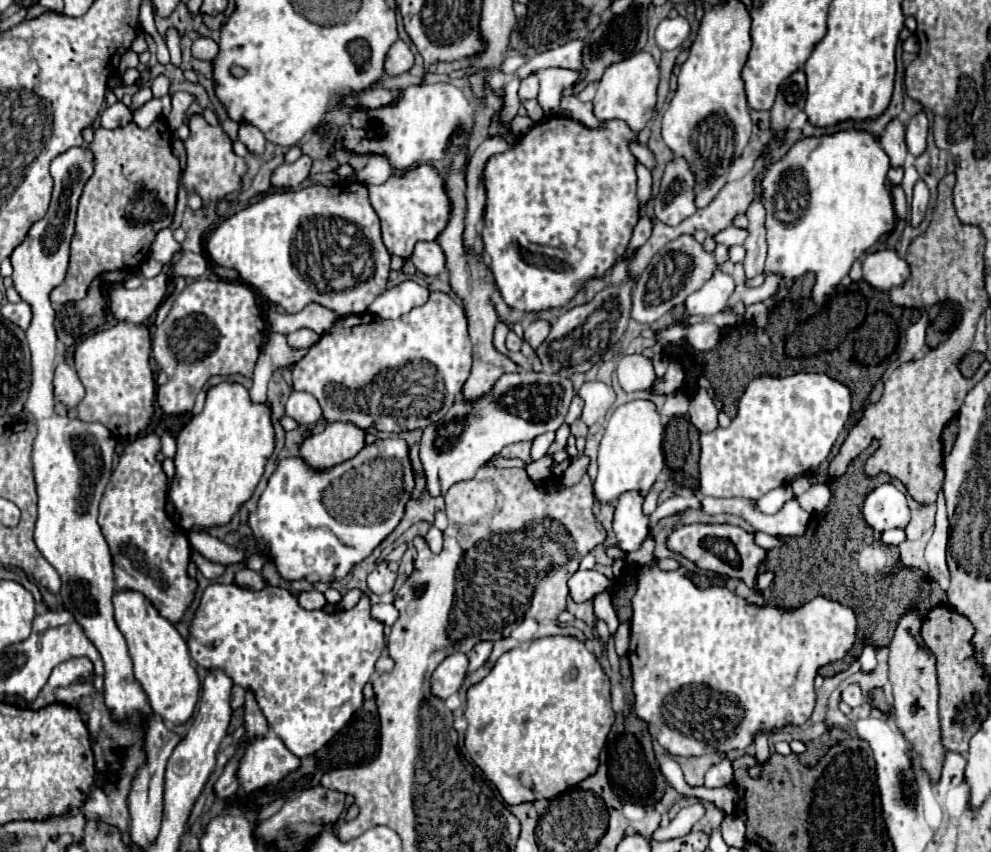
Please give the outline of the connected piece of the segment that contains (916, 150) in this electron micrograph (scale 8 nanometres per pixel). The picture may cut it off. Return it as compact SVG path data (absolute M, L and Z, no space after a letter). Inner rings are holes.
M918 113L912 117L906 129L908 153L914 157L920 157L926 151L926 137L928 137L928 119L924 113Z

